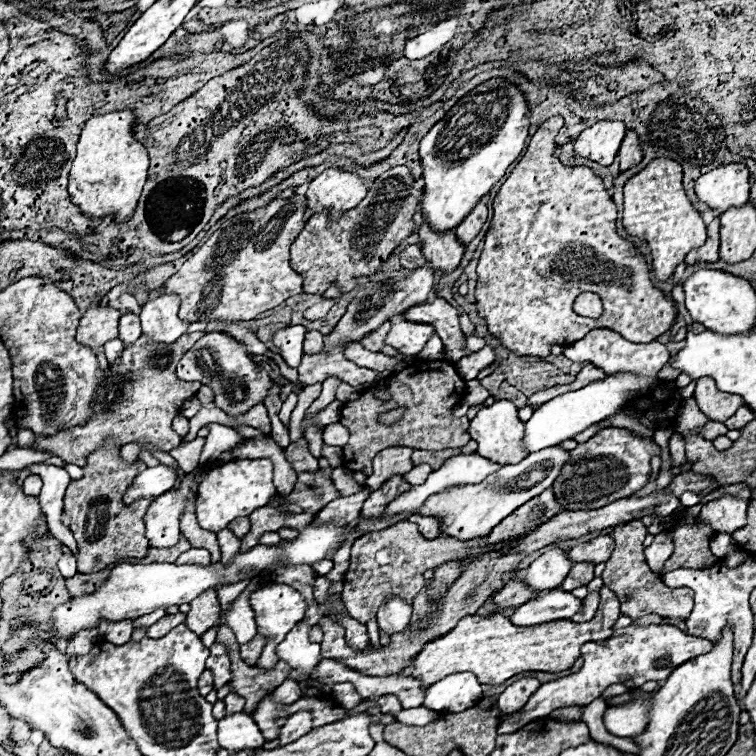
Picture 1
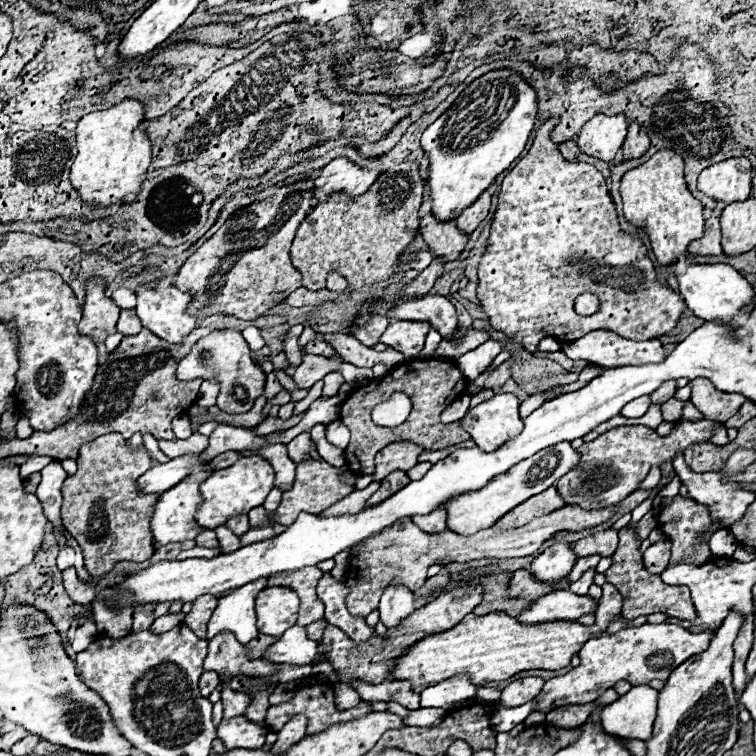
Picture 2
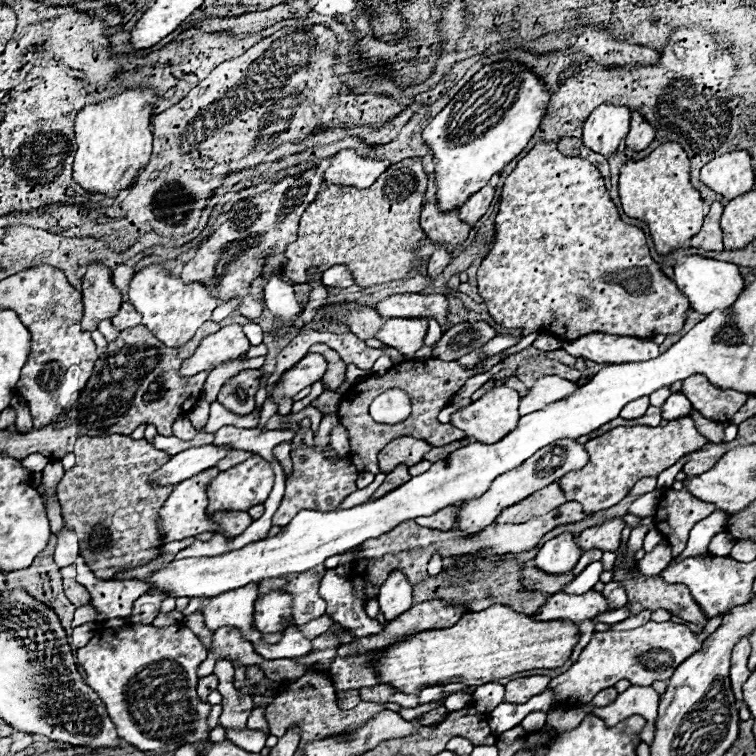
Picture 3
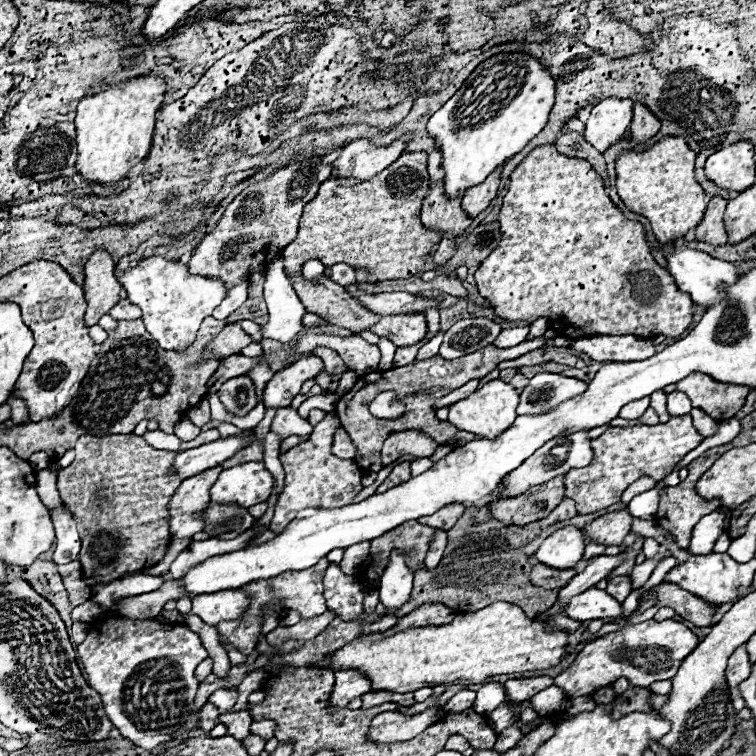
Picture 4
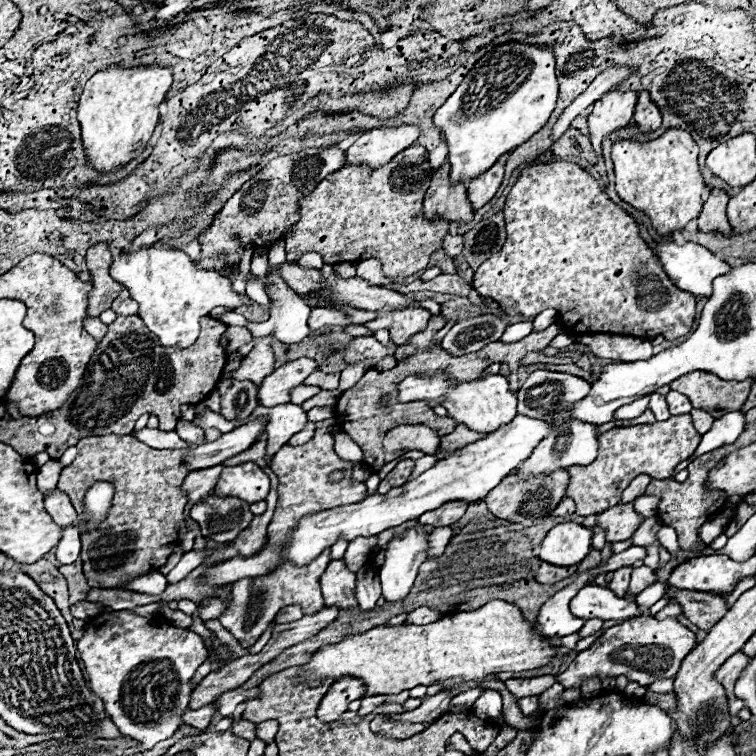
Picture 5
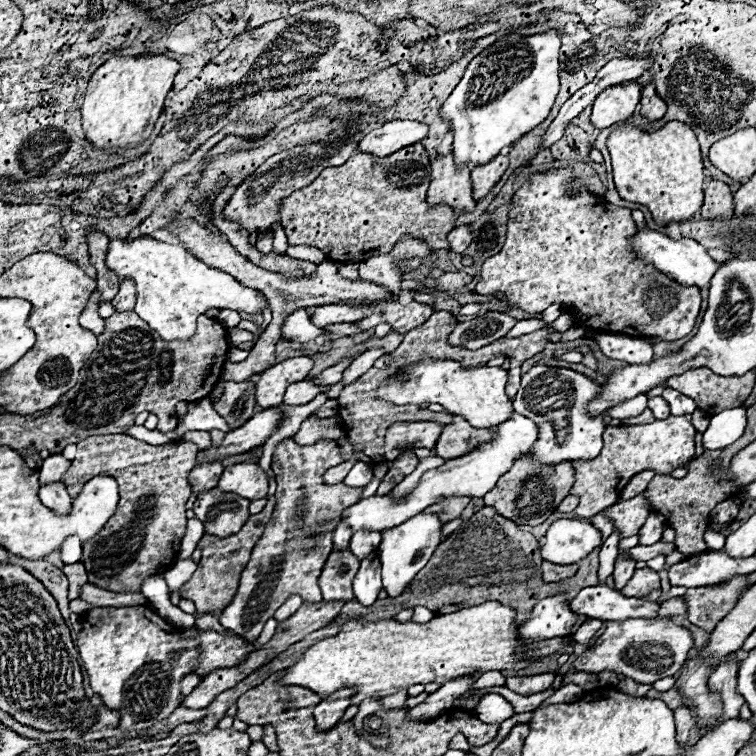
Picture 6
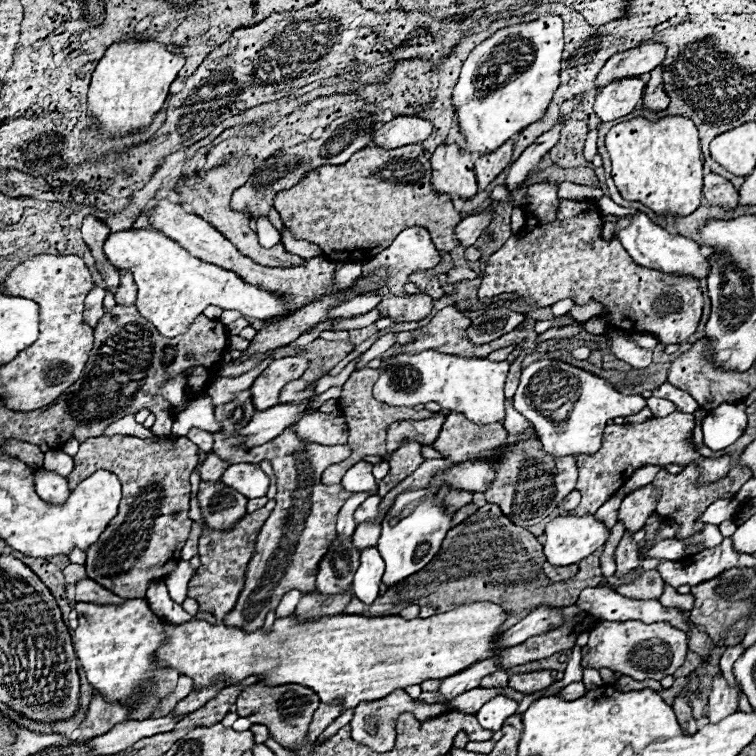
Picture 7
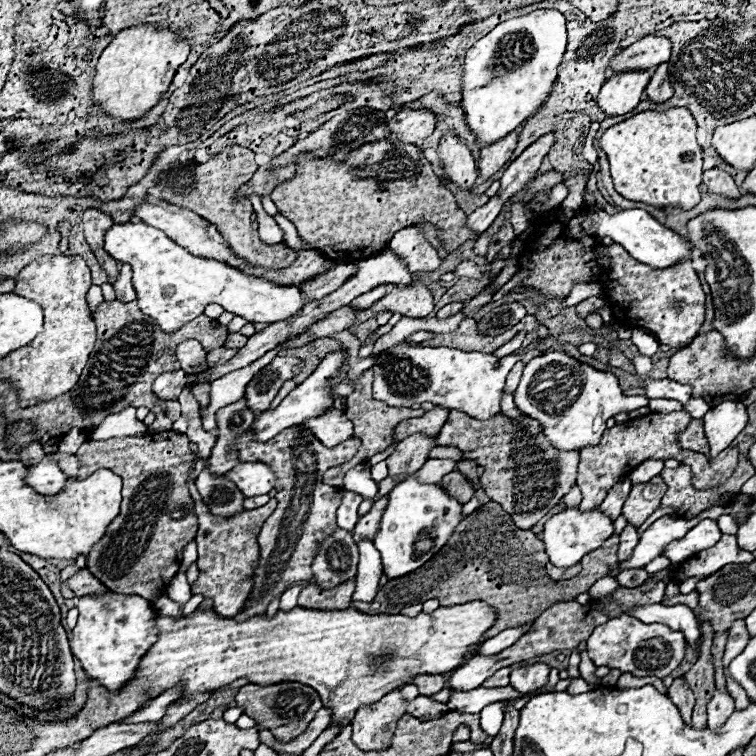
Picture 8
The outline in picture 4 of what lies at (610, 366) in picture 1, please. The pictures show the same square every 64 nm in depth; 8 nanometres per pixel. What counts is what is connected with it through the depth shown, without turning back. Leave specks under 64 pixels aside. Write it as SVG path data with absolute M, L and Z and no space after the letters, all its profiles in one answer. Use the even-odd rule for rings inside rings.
M588 334L570 342L574 352L588 354L596 362L636 362L652 358L656 348L652 340L642 340L636 336L606 336L606 334Z

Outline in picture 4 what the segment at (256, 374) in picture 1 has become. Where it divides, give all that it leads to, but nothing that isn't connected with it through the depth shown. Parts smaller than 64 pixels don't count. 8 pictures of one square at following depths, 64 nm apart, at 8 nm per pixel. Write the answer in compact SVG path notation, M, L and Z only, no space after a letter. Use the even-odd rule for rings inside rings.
M228 324L222 332L218 332L216 338L212 338L208 348L204 348L204 360L212 356L222 360L232 354L240 354L242 348L246 348L250 342L250 336L238 324ZM238 376L230 382L224 382L218 396L226 410L236 416L246 416L258 404L254 394L254 382L248 376Z

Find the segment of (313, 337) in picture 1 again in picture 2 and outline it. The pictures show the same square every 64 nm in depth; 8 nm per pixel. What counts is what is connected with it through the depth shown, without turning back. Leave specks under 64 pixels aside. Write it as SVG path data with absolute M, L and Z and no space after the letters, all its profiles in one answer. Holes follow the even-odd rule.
M318 334L314 340L310 340L310 342L306 344L304 352L306 352L306 354L324 354L324 356L332 356L332 354L334 354L334 348L328 346L328 344L322 340L322 336Z

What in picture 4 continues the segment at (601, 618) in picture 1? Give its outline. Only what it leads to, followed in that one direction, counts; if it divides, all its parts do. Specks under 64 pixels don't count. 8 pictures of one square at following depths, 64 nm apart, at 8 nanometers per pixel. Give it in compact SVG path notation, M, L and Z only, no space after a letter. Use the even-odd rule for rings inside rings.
M616 576L608 582L606 592L614 598L620 600L620 604L626 600L626 596L632 592L632 584L630 584L630 576ZM492 602L490 606L478 610L478 612L466 612L458 614L448 626L424 626L424 628L410 628L398 634L392 634L388 638L382 638L380 632L376 634L364 634L346 646L342 646L338 652L332 654L330 670L336 668L356 668L364 672L372 680L372 690L390 690L398 694L416 692L426 686L438 686L438 684L482 684L486 678L498 676L498 674L512 674L512 672L526 672L526 670L542 670L556 666L562 656L566 656L568 648L568 636L570 632L548 632L546 624L538 618L528 618L518 606L508 602Z

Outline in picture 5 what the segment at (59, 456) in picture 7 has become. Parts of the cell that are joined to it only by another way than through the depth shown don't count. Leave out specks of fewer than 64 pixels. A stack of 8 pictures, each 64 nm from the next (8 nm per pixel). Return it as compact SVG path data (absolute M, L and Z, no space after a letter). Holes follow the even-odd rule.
M48 460L40 470L38 470L38 490L46 496L48 492L54 492L56 490L56 482L58 482L58 476L60 476L60 470L62 470L62 464L58 460Z

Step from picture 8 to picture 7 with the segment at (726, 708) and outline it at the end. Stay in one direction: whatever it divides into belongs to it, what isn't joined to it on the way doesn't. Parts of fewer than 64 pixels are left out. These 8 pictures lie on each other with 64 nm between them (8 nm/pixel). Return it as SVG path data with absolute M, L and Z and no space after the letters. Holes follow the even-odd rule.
M714 676L710 686L710 700L708 700L708 720L712 724L724 720L732 712L738 710L740 692L736 686L730 686L724 676Z

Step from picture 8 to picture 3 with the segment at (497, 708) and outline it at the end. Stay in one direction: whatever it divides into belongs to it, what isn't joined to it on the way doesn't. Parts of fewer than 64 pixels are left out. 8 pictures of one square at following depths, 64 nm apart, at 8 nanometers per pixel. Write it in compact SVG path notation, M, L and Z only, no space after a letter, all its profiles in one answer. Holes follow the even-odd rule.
M490 682L490 684L482 684L474 690L474 706L484 714L492 712L502 700L504 700L504 686L502 684Z

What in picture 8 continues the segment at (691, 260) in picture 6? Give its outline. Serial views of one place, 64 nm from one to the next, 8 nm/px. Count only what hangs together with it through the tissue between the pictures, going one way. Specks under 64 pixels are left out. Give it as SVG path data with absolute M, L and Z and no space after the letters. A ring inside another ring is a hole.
M586 206L586 210L590 210L590 214L584 220L584 230L592 232L598 240L602 240L604 236L610 236L616 244L624 246L624 250L634 260L638 260L642 264L648 264L652 268L670 268L672 264L692 260L692 248L694 246L688 240L684 240L680 234L672 232L670 228L666 228L664 224L654 220L646 210L630 208L630 210L620 210L612 216L608 212L600 210L598 206Z

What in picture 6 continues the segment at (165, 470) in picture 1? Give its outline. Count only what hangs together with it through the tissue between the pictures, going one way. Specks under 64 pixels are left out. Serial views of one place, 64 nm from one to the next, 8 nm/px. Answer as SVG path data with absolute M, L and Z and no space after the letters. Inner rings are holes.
M274 408L256 412L240 428L234 428L234 430L226 432L226 436L220 444L212 444L212 448L200 450L198 458L196 458L198 464L216 462L216 460L222 460L224 456L234 456L234 454L240 454L240 452L248 452L248 450L264 444L268 440L268 436L272 434L272 430L278 426L278 420L280 420L280 412L276 412Z

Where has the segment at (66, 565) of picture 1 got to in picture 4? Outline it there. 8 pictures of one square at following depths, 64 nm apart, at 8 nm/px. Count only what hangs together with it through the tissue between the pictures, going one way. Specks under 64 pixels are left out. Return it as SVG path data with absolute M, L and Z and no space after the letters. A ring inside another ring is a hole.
M62 506L52 514L54 526L56 526L56 550L54 550L54 562L56 564L70 564L78 560L80 552L80 538L76 532L76 522L72 520L70 512Z

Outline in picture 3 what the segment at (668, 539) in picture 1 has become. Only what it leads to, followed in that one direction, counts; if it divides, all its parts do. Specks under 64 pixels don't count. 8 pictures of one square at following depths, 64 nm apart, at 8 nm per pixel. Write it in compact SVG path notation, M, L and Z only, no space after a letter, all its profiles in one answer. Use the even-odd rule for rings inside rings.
M660 542L658 546L654 546L652 552L646 552L646 556L642 560L638 560L636 568L646 576L658 576L672 560L672 552L670 552L670 546L666 542Z

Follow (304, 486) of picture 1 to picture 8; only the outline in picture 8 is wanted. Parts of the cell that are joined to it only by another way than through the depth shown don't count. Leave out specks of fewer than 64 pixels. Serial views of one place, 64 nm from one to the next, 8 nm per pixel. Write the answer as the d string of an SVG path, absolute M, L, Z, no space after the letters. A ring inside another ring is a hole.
M282 430L278 436L274 436L268 442L254 442L252 438L242 439L239 435L235 440L235 447L238 451L240 462L264 462L264 464L272 464L274 472L276 472L276 480L278 484L278 508L274 510L274 514L264 522L260 534L258 534L258 546L260 546L260 560L254 568L254 586L250 590L250 596L246 600L244 610L240 610L236 614L236 620L248 620L248 616L260 616L260 612L266 612L268 604L276 598L276 594L282 594L284 590L288 590L290 584L294 582L306 582L312 584L314 576L312 576L312 560L322 544L322 540L326 540L328 536L332 536L332 532L336 530L336 510L342 502L342 488L332 488L322 484L322 474L332 468L332 466L340 466L346 460L350 460L356 450L360 446L360 440L350 438L344 440L342 444L334 446L334 448L326 448L324 444L320 444L308 430Z

